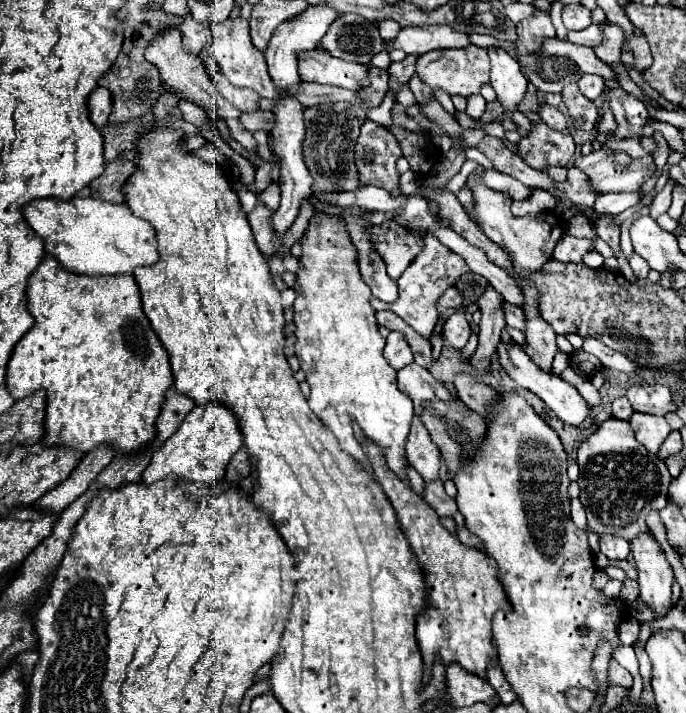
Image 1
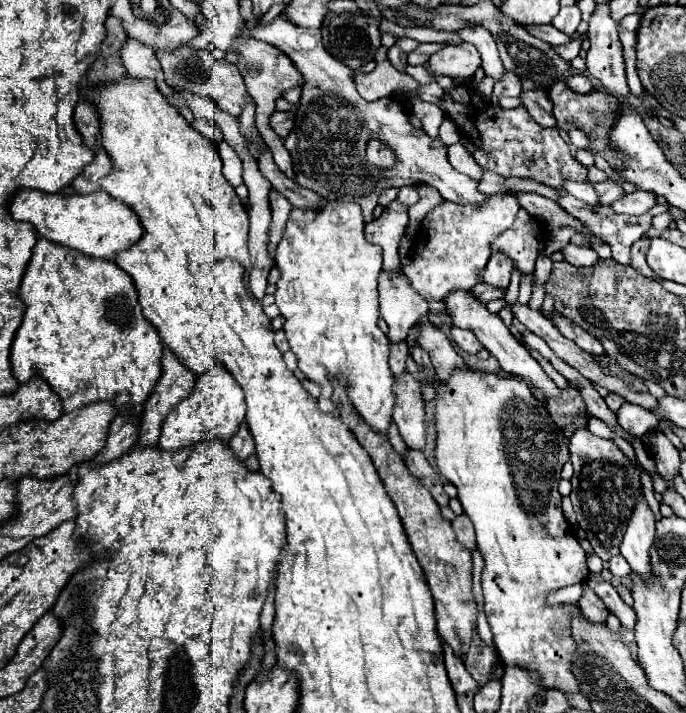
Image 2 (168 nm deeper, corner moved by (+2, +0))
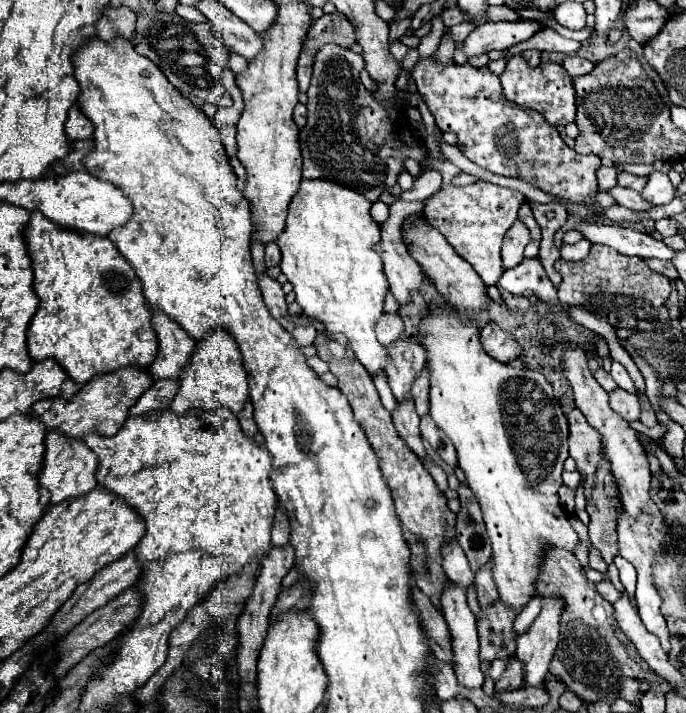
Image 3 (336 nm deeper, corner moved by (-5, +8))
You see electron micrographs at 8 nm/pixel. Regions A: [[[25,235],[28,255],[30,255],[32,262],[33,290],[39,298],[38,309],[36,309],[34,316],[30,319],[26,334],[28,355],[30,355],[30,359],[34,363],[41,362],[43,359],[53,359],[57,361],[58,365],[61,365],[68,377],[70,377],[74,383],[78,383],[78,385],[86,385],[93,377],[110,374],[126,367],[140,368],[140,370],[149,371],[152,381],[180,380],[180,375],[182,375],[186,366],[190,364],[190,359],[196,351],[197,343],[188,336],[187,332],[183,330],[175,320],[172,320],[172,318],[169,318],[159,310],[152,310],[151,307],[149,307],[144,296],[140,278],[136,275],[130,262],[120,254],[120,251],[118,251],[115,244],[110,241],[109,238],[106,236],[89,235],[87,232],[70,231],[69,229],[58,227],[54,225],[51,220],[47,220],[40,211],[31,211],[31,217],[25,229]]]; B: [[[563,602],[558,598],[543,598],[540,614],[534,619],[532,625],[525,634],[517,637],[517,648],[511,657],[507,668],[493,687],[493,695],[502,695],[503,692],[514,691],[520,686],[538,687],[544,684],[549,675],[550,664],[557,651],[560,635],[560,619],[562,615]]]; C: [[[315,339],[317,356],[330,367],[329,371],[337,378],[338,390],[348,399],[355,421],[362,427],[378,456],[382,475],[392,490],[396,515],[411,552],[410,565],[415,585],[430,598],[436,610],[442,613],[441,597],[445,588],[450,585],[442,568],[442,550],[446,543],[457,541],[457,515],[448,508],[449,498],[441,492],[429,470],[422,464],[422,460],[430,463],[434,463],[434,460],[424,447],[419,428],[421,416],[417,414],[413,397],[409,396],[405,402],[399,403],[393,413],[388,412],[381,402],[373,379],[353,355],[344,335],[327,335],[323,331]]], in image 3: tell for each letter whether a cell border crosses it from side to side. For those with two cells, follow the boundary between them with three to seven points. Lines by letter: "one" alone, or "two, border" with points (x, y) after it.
A: two, border (152, 310), (151, 326), (157, 337), (157, 353), (148, 368), (149, 370)
B: two, border (513, 657), (522, 667), (522, 685)
C: two, border (391, 413), (392, 423), (399, 437), (421, 460)

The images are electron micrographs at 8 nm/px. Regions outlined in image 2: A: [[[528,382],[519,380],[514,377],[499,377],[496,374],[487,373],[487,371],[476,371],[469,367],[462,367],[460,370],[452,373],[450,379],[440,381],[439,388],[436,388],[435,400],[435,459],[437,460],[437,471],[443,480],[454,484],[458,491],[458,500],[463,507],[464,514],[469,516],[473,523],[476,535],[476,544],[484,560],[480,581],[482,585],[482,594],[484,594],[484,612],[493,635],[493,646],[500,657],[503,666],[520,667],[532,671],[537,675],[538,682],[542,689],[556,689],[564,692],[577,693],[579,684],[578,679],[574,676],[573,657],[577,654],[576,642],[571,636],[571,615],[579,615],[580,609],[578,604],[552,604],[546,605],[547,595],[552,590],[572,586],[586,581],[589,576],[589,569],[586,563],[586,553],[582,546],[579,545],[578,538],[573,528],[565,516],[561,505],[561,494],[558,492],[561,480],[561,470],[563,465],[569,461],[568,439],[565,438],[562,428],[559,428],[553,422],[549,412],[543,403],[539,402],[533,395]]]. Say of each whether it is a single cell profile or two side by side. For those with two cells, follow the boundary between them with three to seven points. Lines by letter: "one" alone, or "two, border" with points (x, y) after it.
A: one

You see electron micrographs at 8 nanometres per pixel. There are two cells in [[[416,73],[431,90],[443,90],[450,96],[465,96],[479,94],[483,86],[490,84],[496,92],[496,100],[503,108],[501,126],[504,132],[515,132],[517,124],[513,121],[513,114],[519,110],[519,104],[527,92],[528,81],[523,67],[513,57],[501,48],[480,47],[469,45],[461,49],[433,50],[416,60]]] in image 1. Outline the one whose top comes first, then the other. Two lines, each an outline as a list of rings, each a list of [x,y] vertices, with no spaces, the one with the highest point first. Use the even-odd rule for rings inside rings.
[[[469,45],[461,49],[433,50],[422,54],[416,60],[416,73],[421,81],[433,91],[443,90],[450,96],[459,95],[465,96],[465,98],[472,94],[479,94],[482,92],[483,86],[490,84],[490,58],[487,47]]]
[[[487,47],[487,50],[490,58],[490,85],[504,110],[501,126],[504,132],[515,132],[517,124],[511,117],[523,102],[528,88],[527,78],[522,65],[505,50],[492,47]]]

